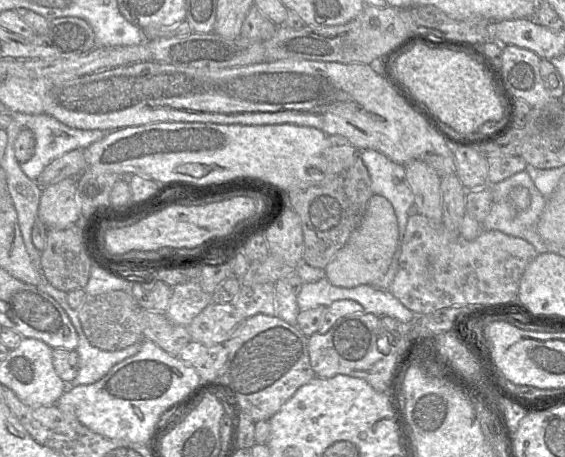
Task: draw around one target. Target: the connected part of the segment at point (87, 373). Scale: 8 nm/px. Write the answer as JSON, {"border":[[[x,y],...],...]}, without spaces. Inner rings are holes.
{"border":[[[44,279],[44,285],[40,282],[37,287],[53,297],[61,305],[69,316],[79,337],[76,348],[79,355],[79,369],[77,376],[72,382],[65,382],[67,389],[77,385],[89,385],[97,382],[116,364],[137,354],[141,350],[141,342],[136,342],[117,351],[104,351],[93,346],[83,331],[77,311],[68,303],[67,292],[55,288],[46,279]]]}

